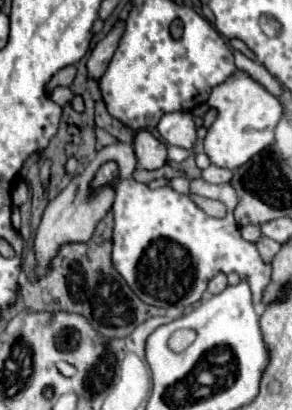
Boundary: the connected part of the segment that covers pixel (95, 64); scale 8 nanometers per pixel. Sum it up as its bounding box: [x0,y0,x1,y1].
[88,21,126,79]

